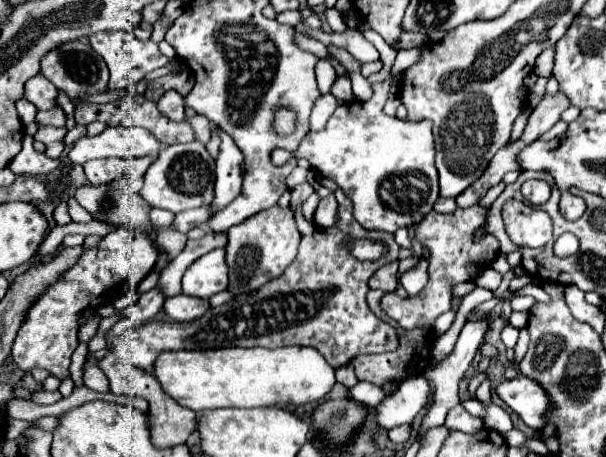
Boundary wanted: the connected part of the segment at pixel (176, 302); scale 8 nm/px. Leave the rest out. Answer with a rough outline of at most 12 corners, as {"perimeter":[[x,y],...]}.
{"perimeter":[[178,294],[166,300],[164,312],[176,320],[196,320],[208,300]]}

